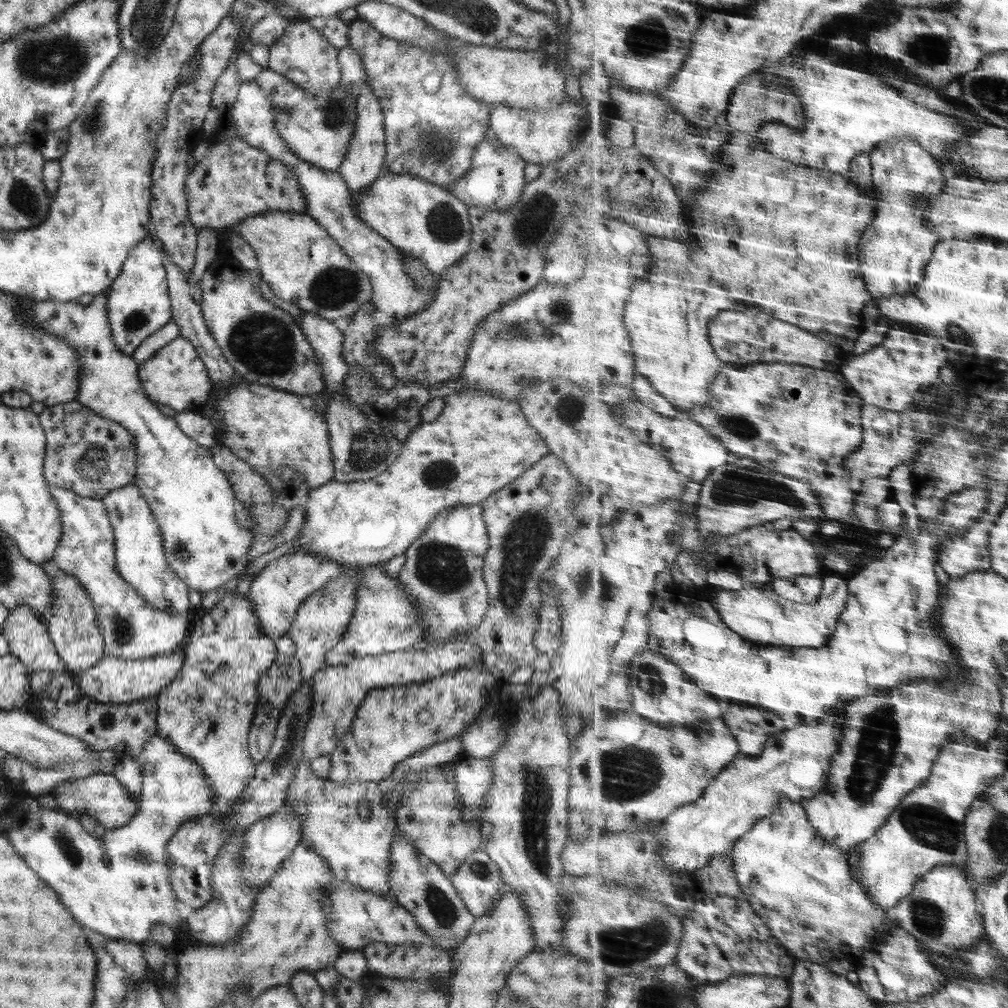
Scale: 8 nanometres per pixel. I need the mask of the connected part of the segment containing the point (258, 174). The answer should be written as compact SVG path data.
M234 135L219 136L215 144L209 144L207 154L199 161L191 173L185 177L184 187L187 205L187 220L195 230L208 228L221 230L232 228L246 217L259 213L269 213L272 210L305 213L306 206L303 193L298 185L297 177L281 162L268 157L262 150L249 146Z

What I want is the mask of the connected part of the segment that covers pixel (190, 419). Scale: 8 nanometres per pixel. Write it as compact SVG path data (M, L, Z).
M191 411L176 412L174 420L179 430L190 440L203 447L214 446L217 442L216 430L206 417Z

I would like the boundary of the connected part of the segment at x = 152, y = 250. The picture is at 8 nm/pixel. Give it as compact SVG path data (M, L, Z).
M145 237L128 250L117 276L108 286L106 297L106 317L111 338L117 350L124 355L131 356L143 339L172 319L165 279L162 252L151 237Z

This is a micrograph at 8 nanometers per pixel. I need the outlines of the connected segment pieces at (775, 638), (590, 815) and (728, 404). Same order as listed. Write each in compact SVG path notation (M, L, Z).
M823 574L823 592L821 598L815 604L793 602L779 596L773 589L749 587L741 590L725 590L719 587L710 587L709 601L719 611L723 622L737 634L753 643L768 645L771 647L785 648L811 648L827 646L828 641L834 636L838 628L837 623L846 612L846 606L850 600L848 580L840 574Z
M631 708L602 721L585 721L579 734L570 739L569 788L566 798L567 818L571 822L569 837L578 841L579 814L585 816L585 812L587 829L593 826L611 833L635 830L641 822L651 826L662 824L675 810L701 798L714 778L739 754L738 739L731 734L730 727L721 717L695 722L690 726L663 728Z
M772 362L772 363L755 363L749 365L731 365L724 364L719 371L718 377L715 379L713 386L711 387L712 400L707 406L703 408L694 408L689 412L685 412L680 416L693 420L707 432L711 432L715 438L723 441L723 446L727 446L727 450L731 450L733 454L737 454L739 458L755 458L759 464L763 466L771 466L773 470L779 470L783 474L789 474L793 478L799 478L803 480L803 483L811 483L811 487L815 488L815 493L819 495L819 499L822 500L822 507L826 511L826 518L829 520L839 520L839 518L845 518L848 514L853 512L855 507L854 491L851 490L851 478L847 470L843 470L843 463L846 459L853 455L855 451L859 451L863 445L863 423L862 423L862 406L864 400L852 386L852 384L844 377L844 374L838 369L834 370L821 370L812 366L787 364L784 362Z

